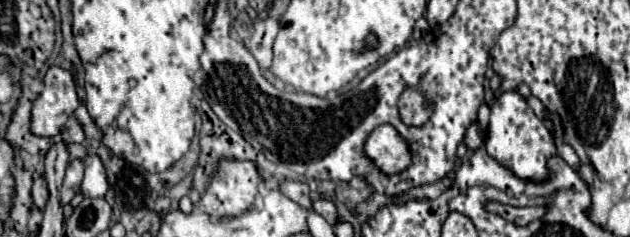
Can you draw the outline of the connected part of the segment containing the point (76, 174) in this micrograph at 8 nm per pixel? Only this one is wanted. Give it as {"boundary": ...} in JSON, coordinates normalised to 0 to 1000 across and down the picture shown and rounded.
{"boundary":[[[129,679],[110,688],[110,713],[103,730],[103,764],[100,764],[100,789],[97,789],[97,873],[110,865],[110,848],[125,806],[125,781],[129,781],[129,755],[132,755],[132,713],[135,713],[135,696]]]}

